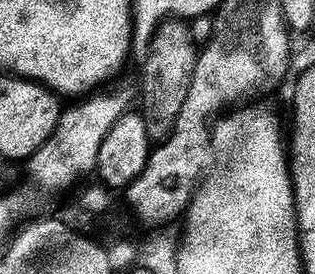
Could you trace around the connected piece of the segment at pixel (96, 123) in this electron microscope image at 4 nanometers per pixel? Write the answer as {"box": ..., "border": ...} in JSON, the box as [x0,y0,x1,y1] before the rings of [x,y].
{"box":[25,86,131,190],"border":[[[111,86],[96,89],[82,99],[80,106],[60,109],[57,128],[26,159],[25,166],[31,178],[43,190],[63,190],[94,171],[97,164],[97,152],[101,152],[101,140],[109,136],[109,128],[117,124],[117,120],[128,113],[131,102],[131,90],[127,86]]]}

